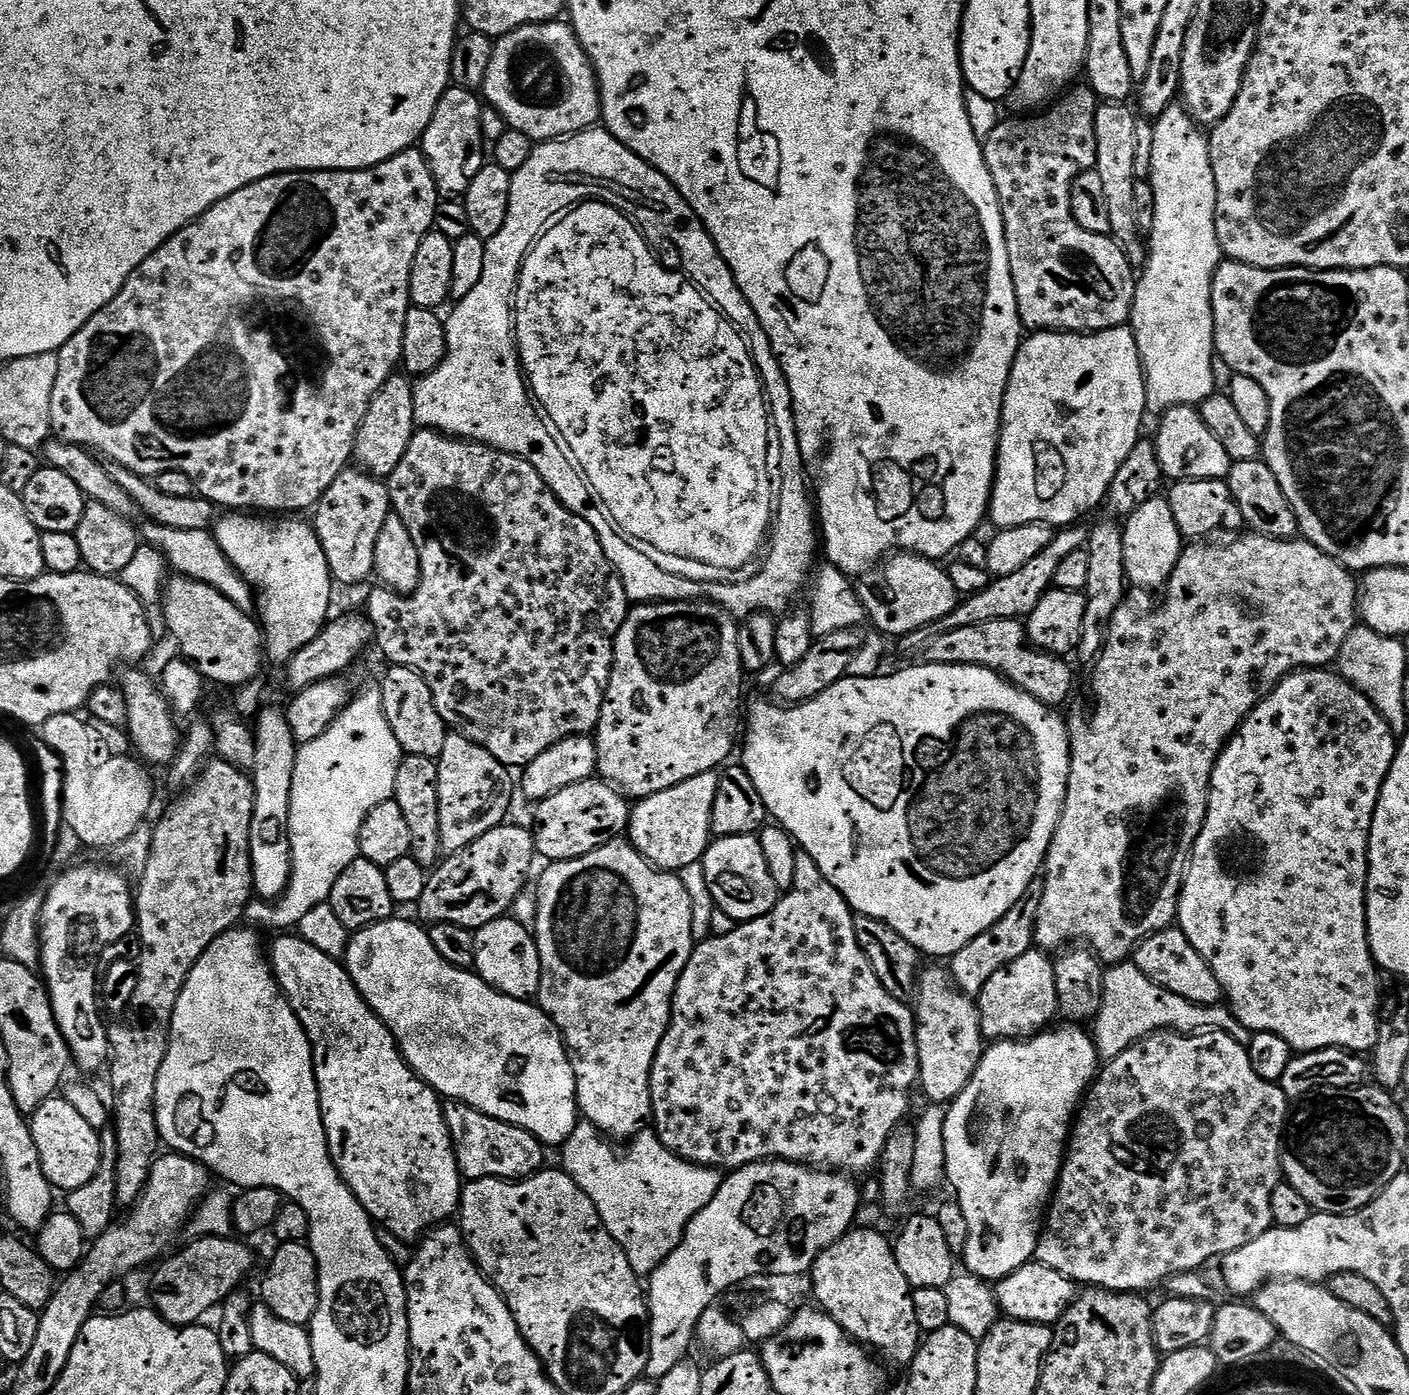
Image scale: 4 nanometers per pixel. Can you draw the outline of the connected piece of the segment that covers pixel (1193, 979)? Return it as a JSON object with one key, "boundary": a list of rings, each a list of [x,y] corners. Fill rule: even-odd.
{"boundary":[[[1179,926],[1163,928],[1140,942],[1134,953],[1134,962],[1150,982],[1170,990],[1170,994],[1178,994],[1178,998],[1186,998],[1186,1002],[1195,1004],[1220,1004],[1224,991],[1214,974],[1214,970],[1190,946],[1190,938]]]}

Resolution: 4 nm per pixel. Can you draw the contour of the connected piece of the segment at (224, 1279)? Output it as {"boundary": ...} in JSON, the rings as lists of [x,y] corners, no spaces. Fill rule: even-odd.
{"boundary":[[[200,1236],[192,1239],[196,1240],[190,1241],[181,1252],[173,1251],[152,1276],[151,1303],[167,1324],[192,1326],[203,1321],[200,1319],[211,1308],[219,1309],[228,1295],[243,1285],[240,1283],[252,1268],[252,1252],[244,1245],[247,1243],[243,1239],[232,1236]]]}

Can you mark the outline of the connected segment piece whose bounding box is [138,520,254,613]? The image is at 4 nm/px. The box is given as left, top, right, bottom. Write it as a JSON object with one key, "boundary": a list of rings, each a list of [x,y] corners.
{"boundary":[[[143,521],[139,527],[141,539],[156,546],[164,535],[164,550],[175,573],[181,576],[194,578],[204,585],[218,590],[228,601],[234,602],[243,612],[249,613],[254,606],[254,593],[248,583],[238,574],[235,566],[229,562],[221,552],[221,547],[216,542],[216,537],[211,531],[202,530],[163,530],[156,521]]]}

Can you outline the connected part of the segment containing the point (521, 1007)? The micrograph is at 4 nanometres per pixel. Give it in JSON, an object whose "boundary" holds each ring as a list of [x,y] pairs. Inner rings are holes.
{"boundary":[[[393,918],[372,924],[368,928],[361,928],[351,937],[346,955],[346,967],[354,986],[358,986],[358,990],[364,1001],[370,1006],[370,1010],[374,1010],[374,1014],[378,1014],[378,1018],[382,1018],[382,1022],[392,1031],[396,1045],[404,1055],[404,1061],[445,1101],[456,1100],[490,1118],[518,1126],[536,1137],[545,1146],[564,1145],[578,1123],[576,1079],[568,1057],[568,1049],[565,1048],[564,1039],[560,1037],[560,1032],[554,1026],[554,1022],[535,1003],[510,998],[491,988],[481,976],[476,975],[475,971],[467,968],[455,968],[453,964],[446,962],[446,958],[442,958],[442,954],[438,954],[438,950],[434,950],[434,942],[430,942],[427,931],[419,923],[416,924],[411,924],[408,920]]]}

